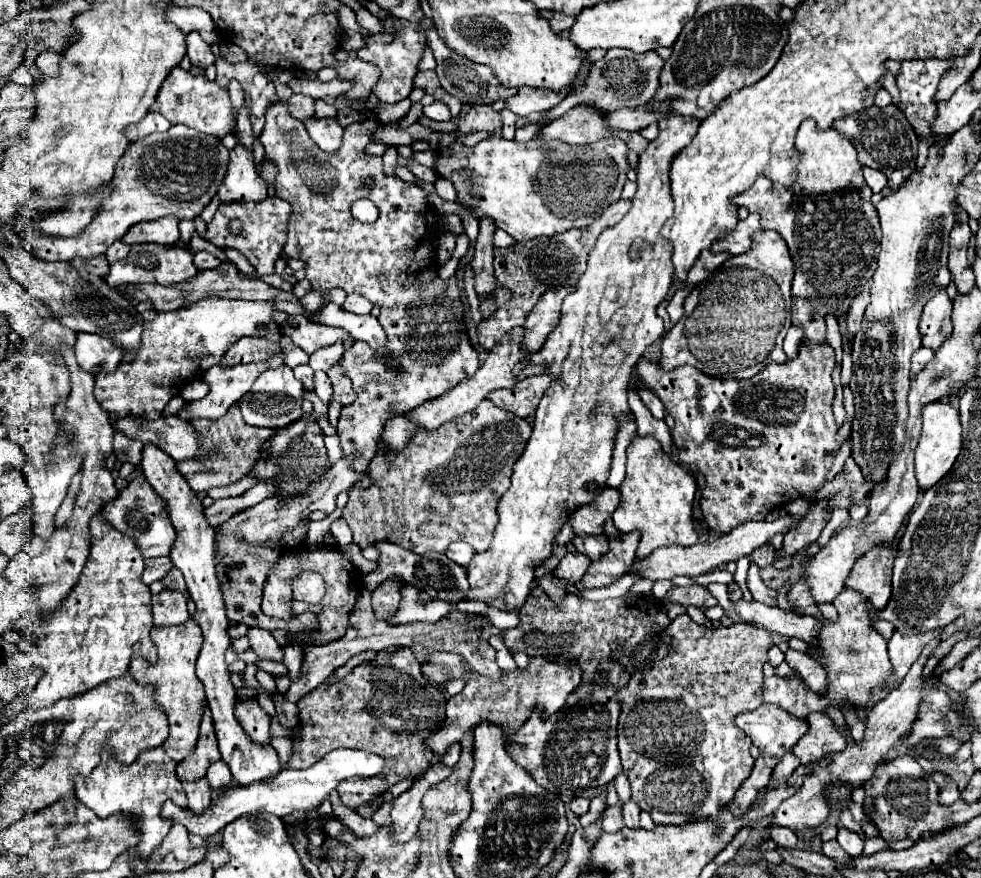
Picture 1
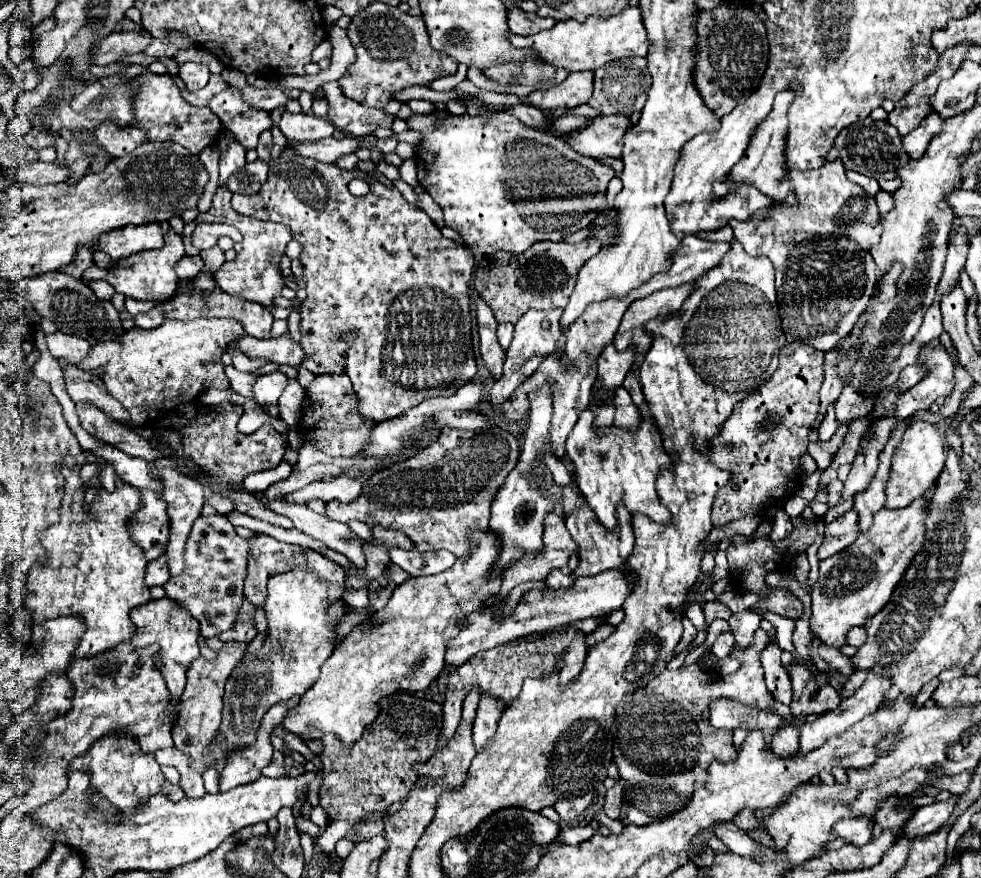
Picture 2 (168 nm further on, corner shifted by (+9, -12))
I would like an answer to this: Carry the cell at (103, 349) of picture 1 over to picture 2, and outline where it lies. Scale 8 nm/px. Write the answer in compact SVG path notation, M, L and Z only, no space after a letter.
M54 332L46 336L48 342L48 350L54 358L68 358L70 362L78 362L86 356L86 352L90 350L90 344L84 338L72 336L72 334L64 334L64 332Z

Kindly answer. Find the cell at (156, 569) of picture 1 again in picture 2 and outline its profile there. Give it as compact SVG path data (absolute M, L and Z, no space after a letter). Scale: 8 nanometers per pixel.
M160 556L148 564L148 570L146 570L146 584L148 586L164 586L168 578L170 578L170 570L168 570L166 556Z

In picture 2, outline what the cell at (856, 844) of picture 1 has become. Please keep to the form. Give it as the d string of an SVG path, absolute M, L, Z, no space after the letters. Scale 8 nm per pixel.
M866 818L838 820L838 824L834 824L834 834L844 838L846 842L862 846L872 838L872 820Z

